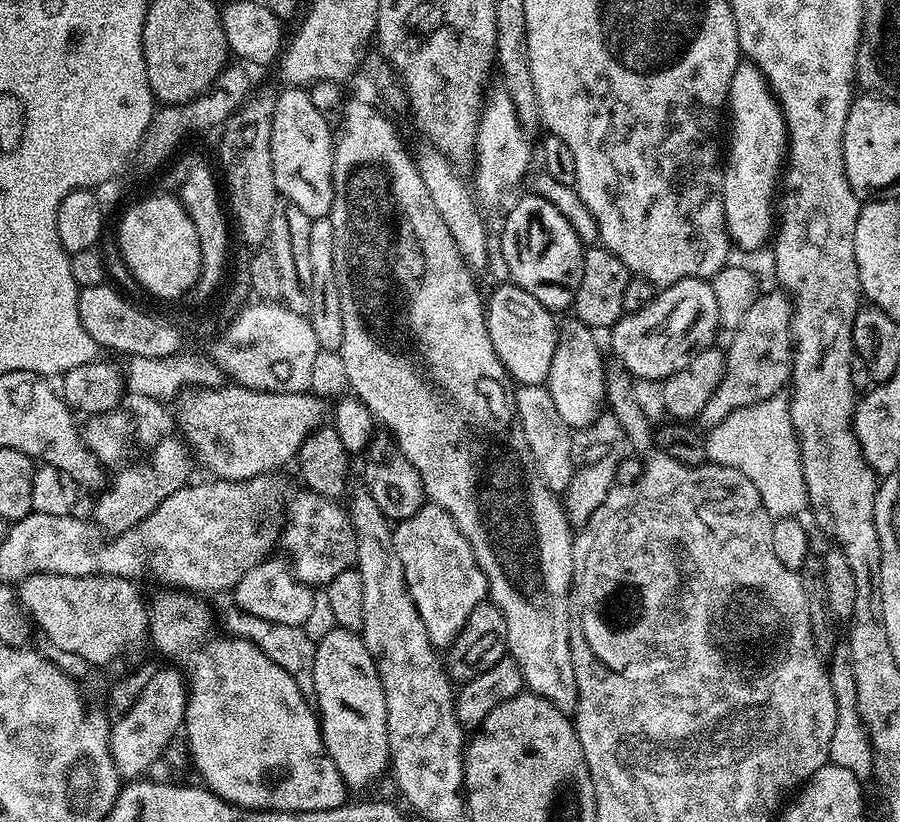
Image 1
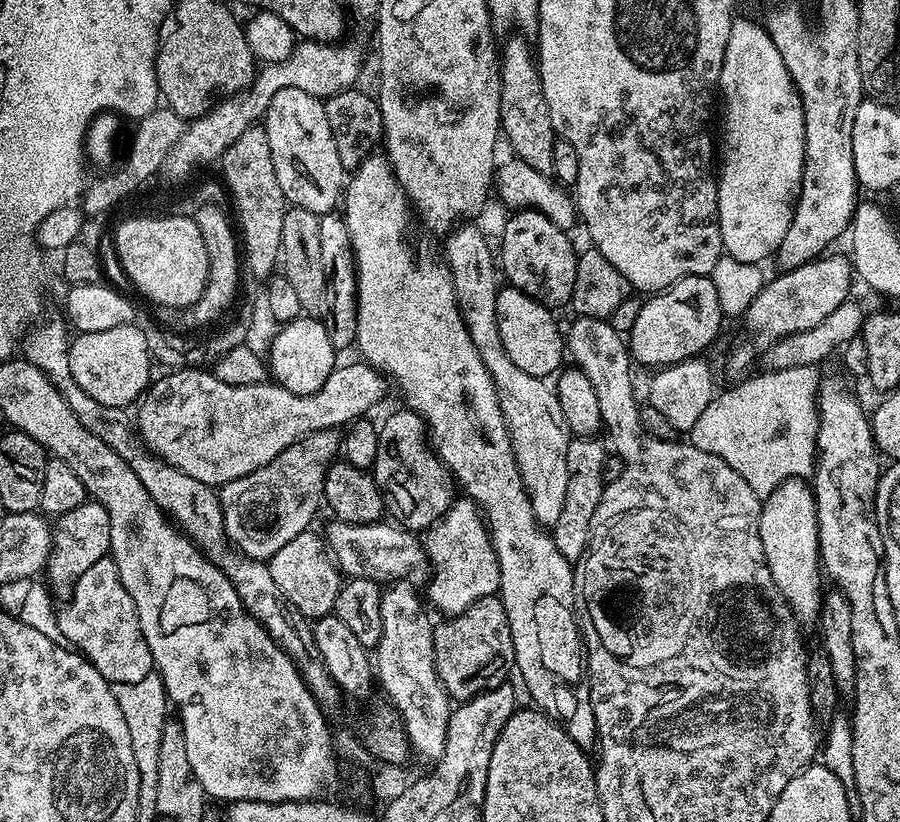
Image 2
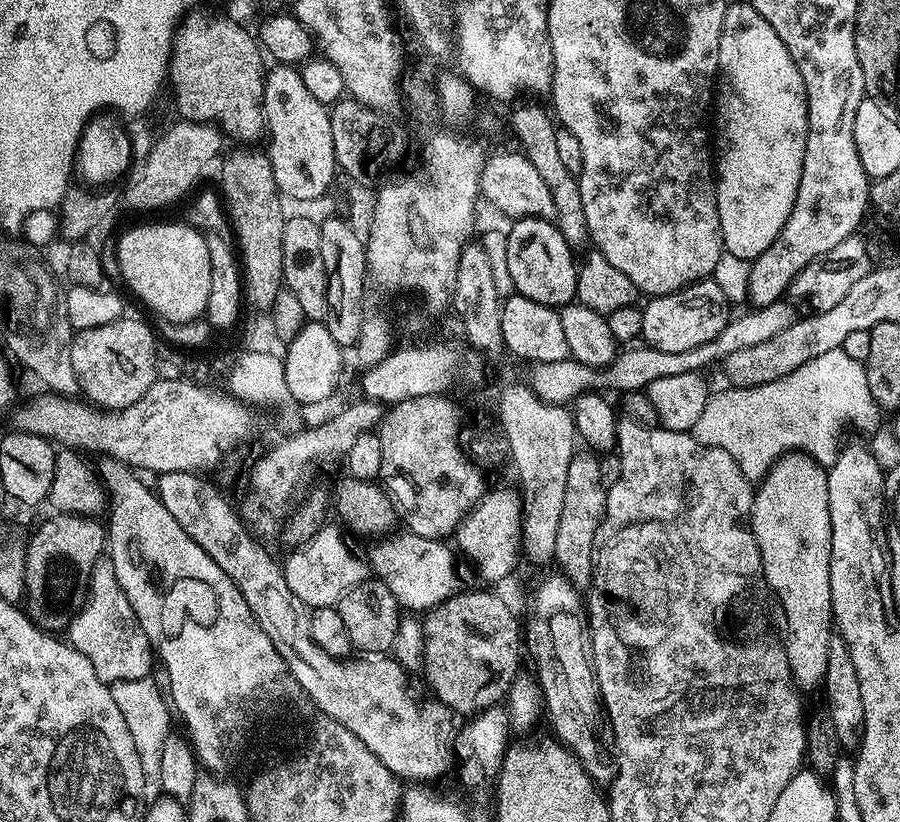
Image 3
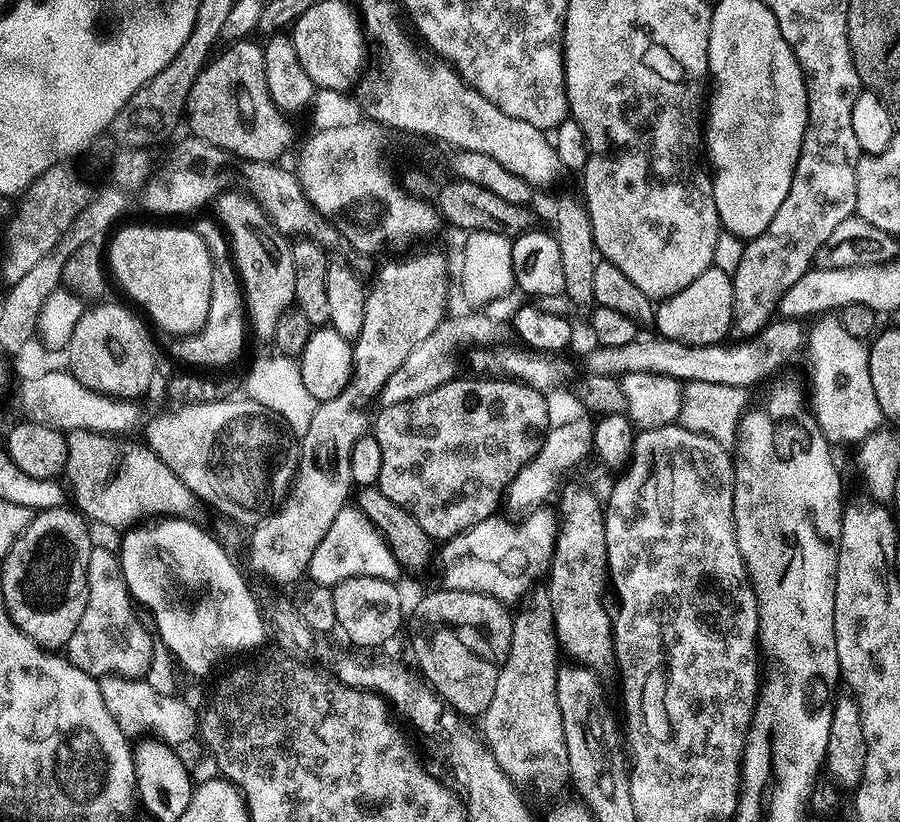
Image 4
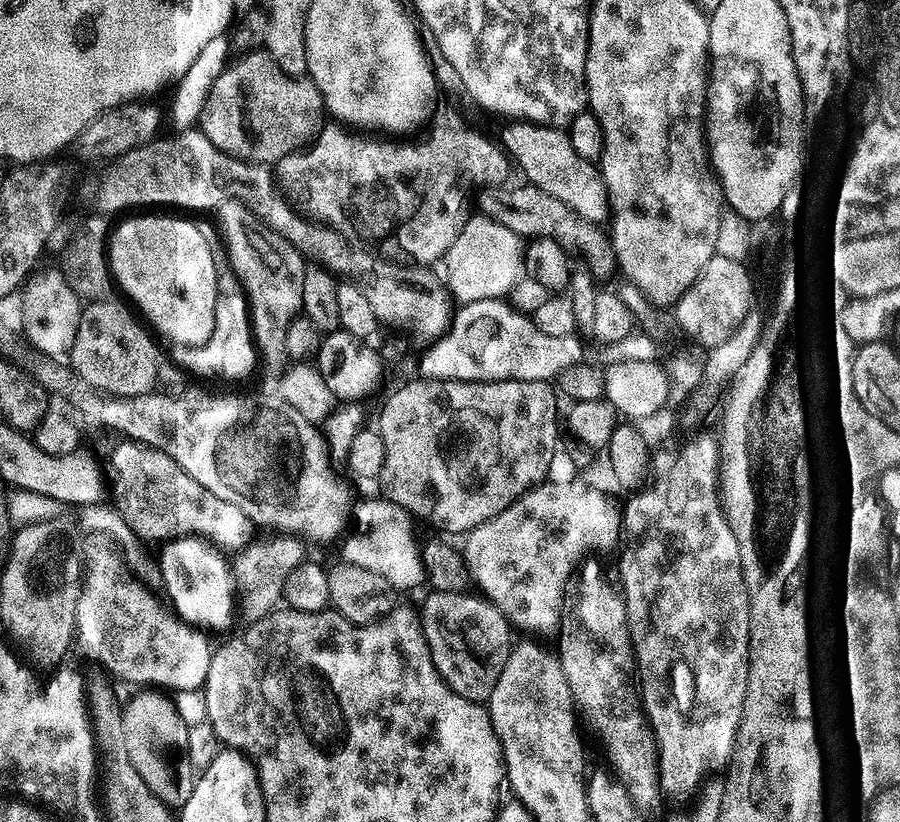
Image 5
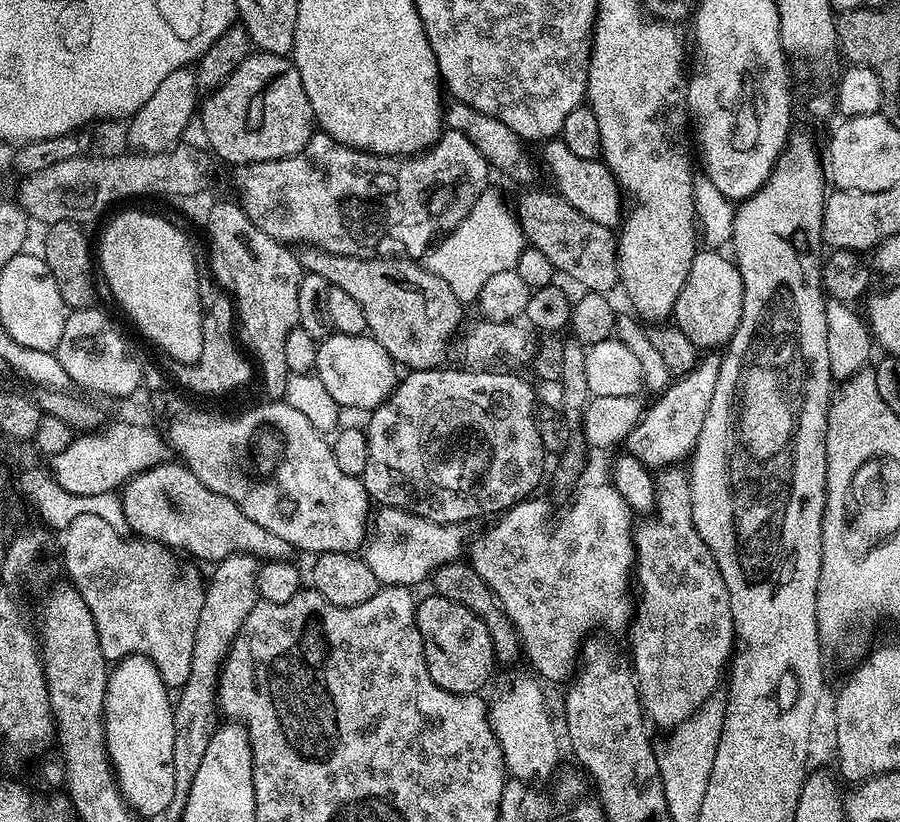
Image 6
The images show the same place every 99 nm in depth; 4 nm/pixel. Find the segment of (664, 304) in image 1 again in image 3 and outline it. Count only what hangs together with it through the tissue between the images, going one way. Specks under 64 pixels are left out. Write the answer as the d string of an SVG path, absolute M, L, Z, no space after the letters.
M712 278L698 280L695 284L687 284L684 288L679 288L677 292L671 292L665 296L653 296L647 303L648 305L643 305L642 308L644 313L642 336L651 347L660 351L693 350L696 346L717 338L730 319L730 313L728 313L730 301L722 292L722 287L718 286L718 282Z

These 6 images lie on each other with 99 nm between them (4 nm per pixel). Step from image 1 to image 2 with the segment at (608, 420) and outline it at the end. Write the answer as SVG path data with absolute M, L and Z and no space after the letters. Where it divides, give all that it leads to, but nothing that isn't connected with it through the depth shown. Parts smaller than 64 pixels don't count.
M578 436L568 441L566 450L566 503L562 506L562 514L558 522L550 525L552 541L558 546L558 554L562 558L576 562L588 551L588 539L592 536L592 519L594 510L598 510L598 502L602 502L602 494L606 483L604 463L608 460L609 449L603 439L596 436Z

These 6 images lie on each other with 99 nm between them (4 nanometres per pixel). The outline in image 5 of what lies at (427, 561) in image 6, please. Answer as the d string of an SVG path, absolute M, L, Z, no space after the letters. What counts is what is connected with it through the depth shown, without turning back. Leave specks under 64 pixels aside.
M360 498L357 501L350 512L352 525L343 537L345 540L340 548L340 560L386 578L386 582L394 590L418 587L425 577L424 566L416 545L412 542L412 528L407 524L409 521L405 512L398 505L383 498Z

